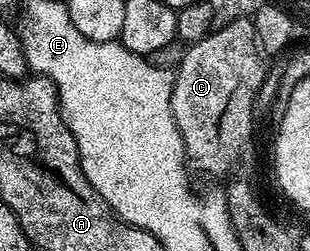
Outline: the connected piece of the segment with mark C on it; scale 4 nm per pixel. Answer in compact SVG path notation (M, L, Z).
M239 17L226 23L226 27L212 29L201 41L191 42L185 49L188 50L185 51L180 66L175 66L174 69L170 107L174 123L182 135L185 158L190 162L191 168L212 171L215 170L215 161L218 159L218 127L222 115L225 114L226 103L229 102L233 90L236 90L237 80L246 70L246 62L258 53L256 32L248 17Z

